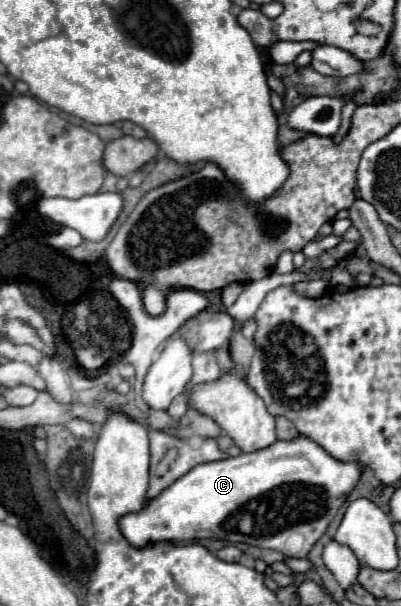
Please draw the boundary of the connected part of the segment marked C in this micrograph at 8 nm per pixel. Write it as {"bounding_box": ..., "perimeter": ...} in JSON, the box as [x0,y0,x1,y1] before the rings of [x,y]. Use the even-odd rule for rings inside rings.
{"bounding_box":[119,436,359,558],"perimeter":[[[305,436],[291,442],[277,440],[265,450],[195,466],[139,512],[121,516],[119,532],[135,548],[155,542],[219,538],[231,544],[245,542],[271,548],[289,558],[307,558],[339,506],[355,488],[359,476],[359,464],[331,458],[319,444]]]}

